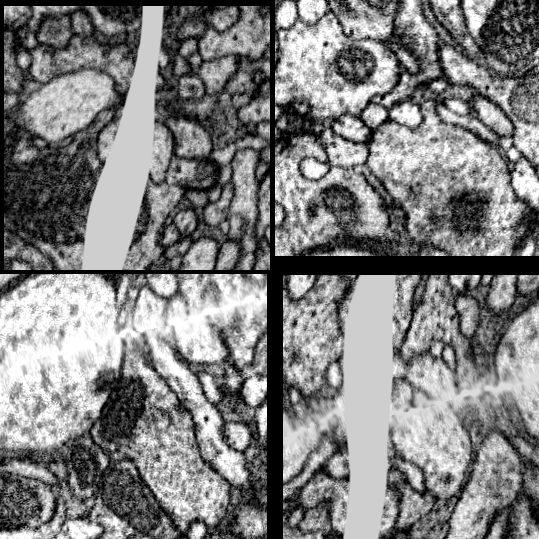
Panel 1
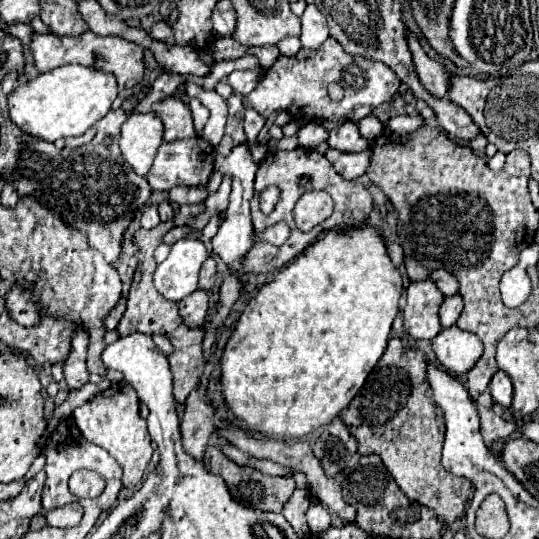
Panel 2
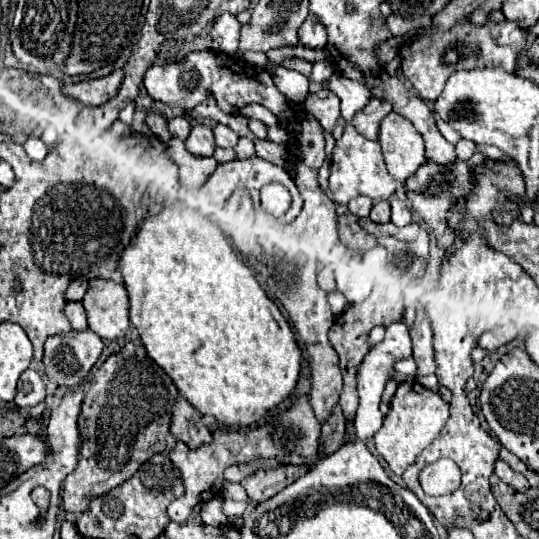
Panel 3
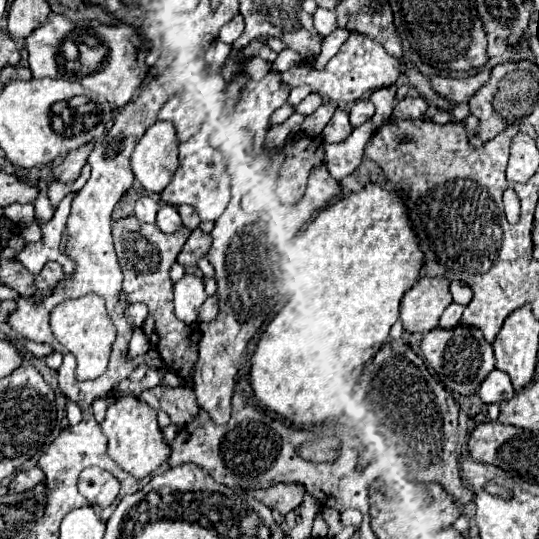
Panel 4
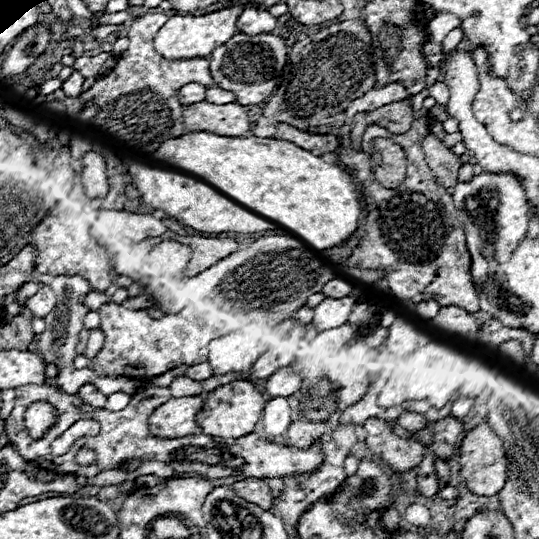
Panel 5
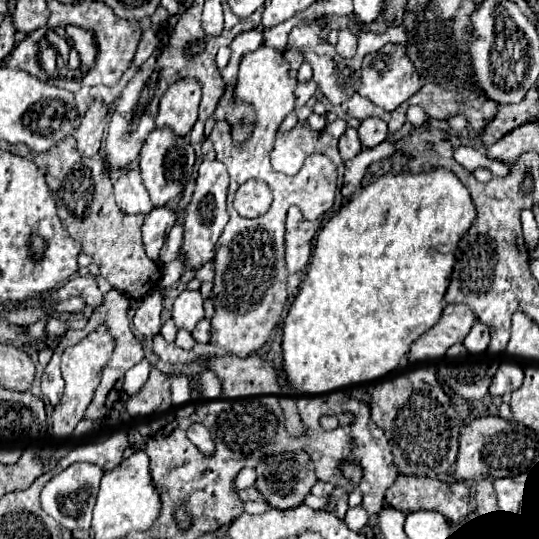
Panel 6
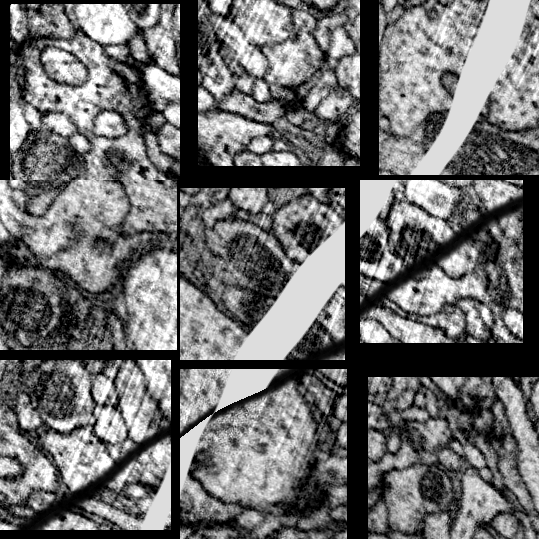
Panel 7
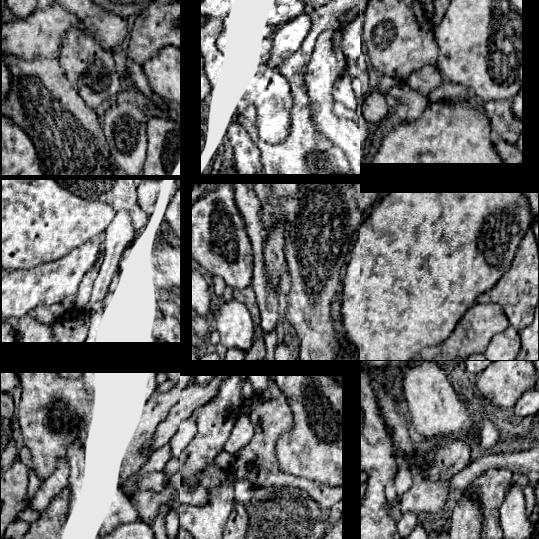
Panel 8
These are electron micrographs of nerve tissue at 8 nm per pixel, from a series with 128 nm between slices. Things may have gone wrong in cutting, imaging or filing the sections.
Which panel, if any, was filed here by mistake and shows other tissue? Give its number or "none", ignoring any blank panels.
none

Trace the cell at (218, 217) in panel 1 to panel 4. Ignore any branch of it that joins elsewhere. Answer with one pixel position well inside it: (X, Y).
(146, 254)

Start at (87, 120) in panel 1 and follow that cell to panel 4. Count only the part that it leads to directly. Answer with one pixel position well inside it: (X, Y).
(35, 120)

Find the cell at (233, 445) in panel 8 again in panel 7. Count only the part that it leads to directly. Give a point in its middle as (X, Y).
(163, 162)

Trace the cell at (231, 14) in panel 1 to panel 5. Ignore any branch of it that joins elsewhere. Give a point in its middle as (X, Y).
(91, 396)

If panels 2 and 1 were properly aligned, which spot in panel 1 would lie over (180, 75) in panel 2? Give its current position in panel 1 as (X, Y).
(190, 85)

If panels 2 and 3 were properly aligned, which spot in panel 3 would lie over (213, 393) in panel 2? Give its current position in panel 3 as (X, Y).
(318, 390)

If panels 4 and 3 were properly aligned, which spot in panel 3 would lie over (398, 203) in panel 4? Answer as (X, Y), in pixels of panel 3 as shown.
(128, 209)

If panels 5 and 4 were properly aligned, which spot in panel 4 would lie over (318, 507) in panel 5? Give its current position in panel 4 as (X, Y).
(44, 200)

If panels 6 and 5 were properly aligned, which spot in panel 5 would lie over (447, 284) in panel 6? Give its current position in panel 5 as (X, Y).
(167, 134)

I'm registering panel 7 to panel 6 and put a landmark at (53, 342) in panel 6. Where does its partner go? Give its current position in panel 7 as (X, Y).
(334, 39)

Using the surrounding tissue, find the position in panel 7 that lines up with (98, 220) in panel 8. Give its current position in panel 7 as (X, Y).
(390, 132)

